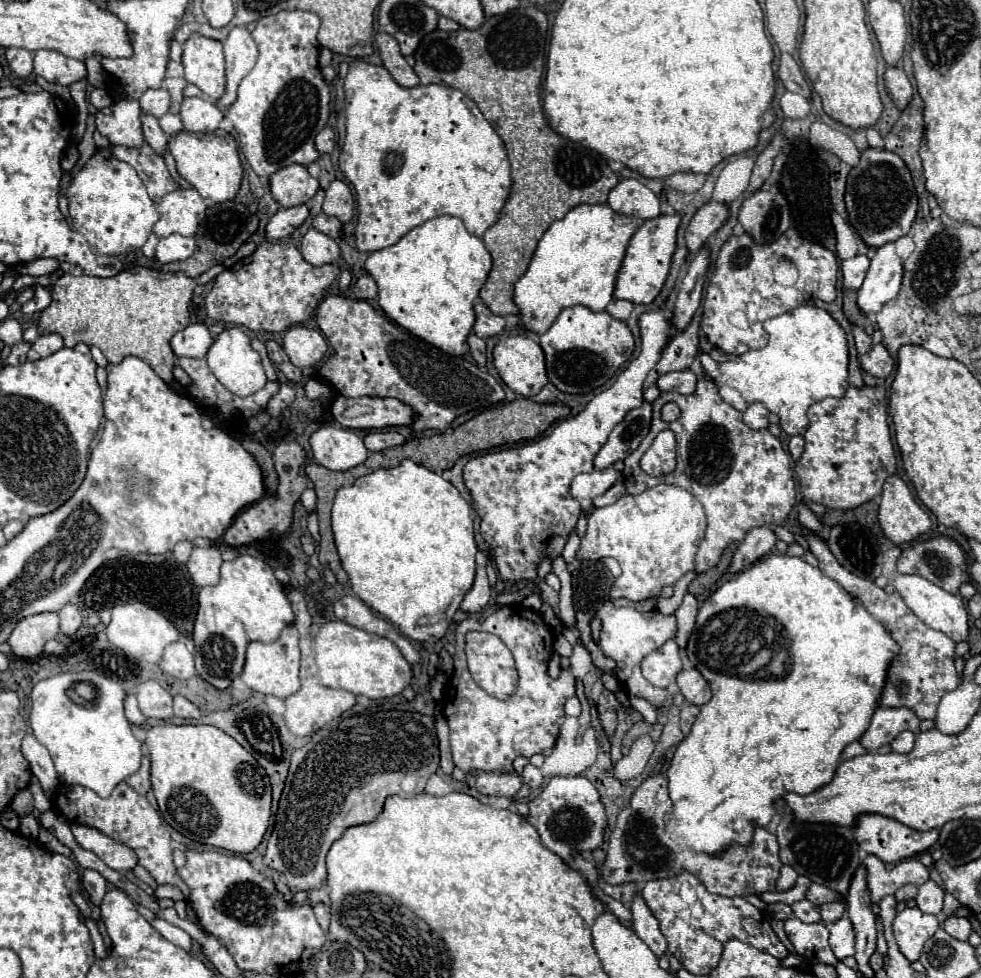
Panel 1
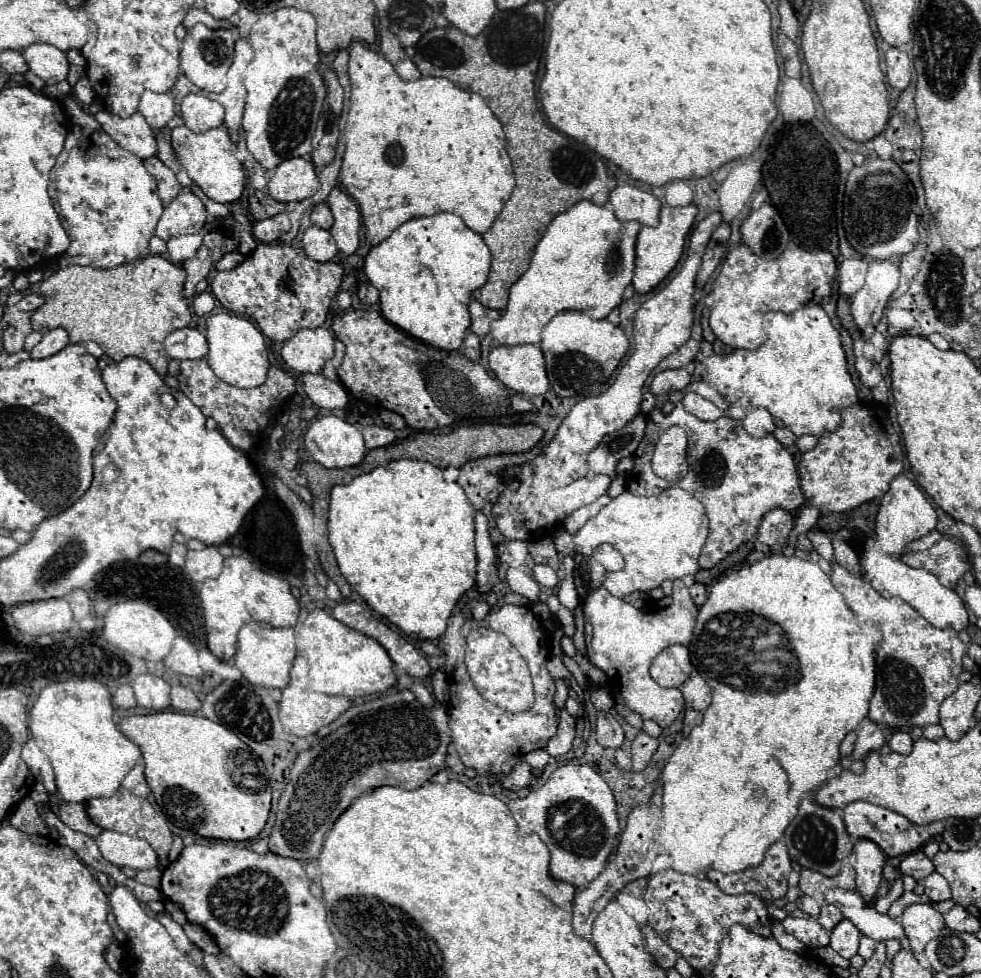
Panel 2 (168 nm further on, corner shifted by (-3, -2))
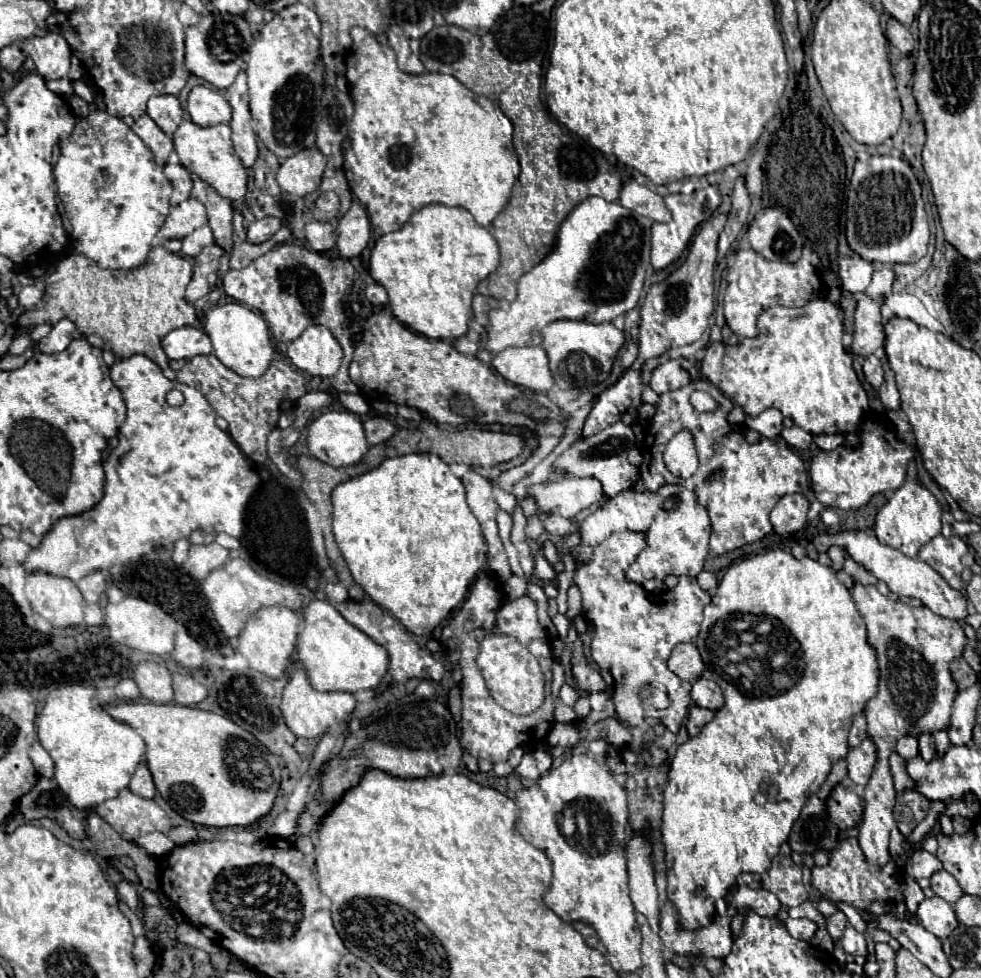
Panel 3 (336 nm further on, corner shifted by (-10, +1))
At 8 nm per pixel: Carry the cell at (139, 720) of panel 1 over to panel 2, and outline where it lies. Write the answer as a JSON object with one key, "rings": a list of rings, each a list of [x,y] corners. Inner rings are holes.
{"rings":[[[124,685],[124,687],[116,689],[114,705],[118,709],[134,709],[136,707],[136,697],[134,697],[134,691],[132,691],[130,685]]]}

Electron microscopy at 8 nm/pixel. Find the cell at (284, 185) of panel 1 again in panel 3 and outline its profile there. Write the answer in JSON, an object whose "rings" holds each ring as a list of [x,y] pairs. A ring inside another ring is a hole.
{"rings":[[[305,148],[299,150],[295,156],[287,158],[279,172],[277,182],[279,186],[295,196],[307,196],[313,194],[323,178],[327,158],[317,148]]]}

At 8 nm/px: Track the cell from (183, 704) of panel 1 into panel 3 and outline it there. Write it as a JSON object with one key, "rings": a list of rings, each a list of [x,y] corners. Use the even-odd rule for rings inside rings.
{"rings":[[[173,674],[173,690],[177,704],[193,706],[207,698],[207,688],[189,674]]]}

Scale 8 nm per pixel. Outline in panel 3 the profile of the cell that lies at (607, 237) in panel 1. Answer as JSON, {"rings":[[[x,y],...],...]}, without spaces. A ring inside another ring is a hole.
{"rings":[[[599,196],[577,204],[559,228],[557,248],[521,276],[517,298],[507,308],[489,312],[487,350],[497,354],[509,346],[537,346],[541,330],[555,320],[605,324],[635,308],[649,268],[651,226],[653,220]]]}

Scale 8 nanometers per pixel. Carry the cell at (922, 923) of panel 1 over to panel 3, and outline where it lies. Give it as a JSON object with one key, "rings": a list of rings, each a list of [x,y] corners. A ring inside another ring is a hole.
{"rings":[[[939,896],[927,898],[919,904],[917,920],[925,930],[933,932],[939,940],[945,940],[959,926],[955,910],[951,908],[949,902],[945,902]]]}

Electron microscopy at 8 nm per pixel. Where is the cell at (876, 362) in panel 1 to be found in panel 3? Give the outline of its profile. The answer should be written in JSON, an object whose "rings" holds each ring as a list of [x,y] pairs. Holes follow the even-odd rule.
{"rings":[[[867,356],[865,362],[863,362],[863,372],[865,372],[865,380],[873,386],[873,388],[879,388],[883,384],[883,368],[881,368],[881,362],[877,356]]]}

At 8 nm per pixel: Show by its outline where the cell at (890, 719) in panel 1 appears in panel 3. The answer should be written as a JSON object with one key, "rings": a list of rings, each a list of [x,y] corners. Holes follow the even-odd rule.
{"rings":[[[867,738],[859,748],[851,748],[847,754],[847,764],[849,764],[849,778],[857,786],[865,786],[869,782],[869,776],[873,772],[873,766],[877,762],[877,748],[873,742]]]}

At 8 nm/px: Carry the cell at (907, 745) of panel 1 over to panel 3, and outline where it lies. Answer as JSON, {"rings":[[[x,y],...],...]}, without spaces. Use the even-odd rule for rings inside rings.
{"rings":[[[903,736],[903,738],[899,738],[899,740],[897,740],[897,746],[895,746],[895,752],[897,752],[901,758],[905,758],[905,760],[909,760],[911,756],[917,756],[917,754],[919,754],[917,738],[913,738],[913,736]]]}

